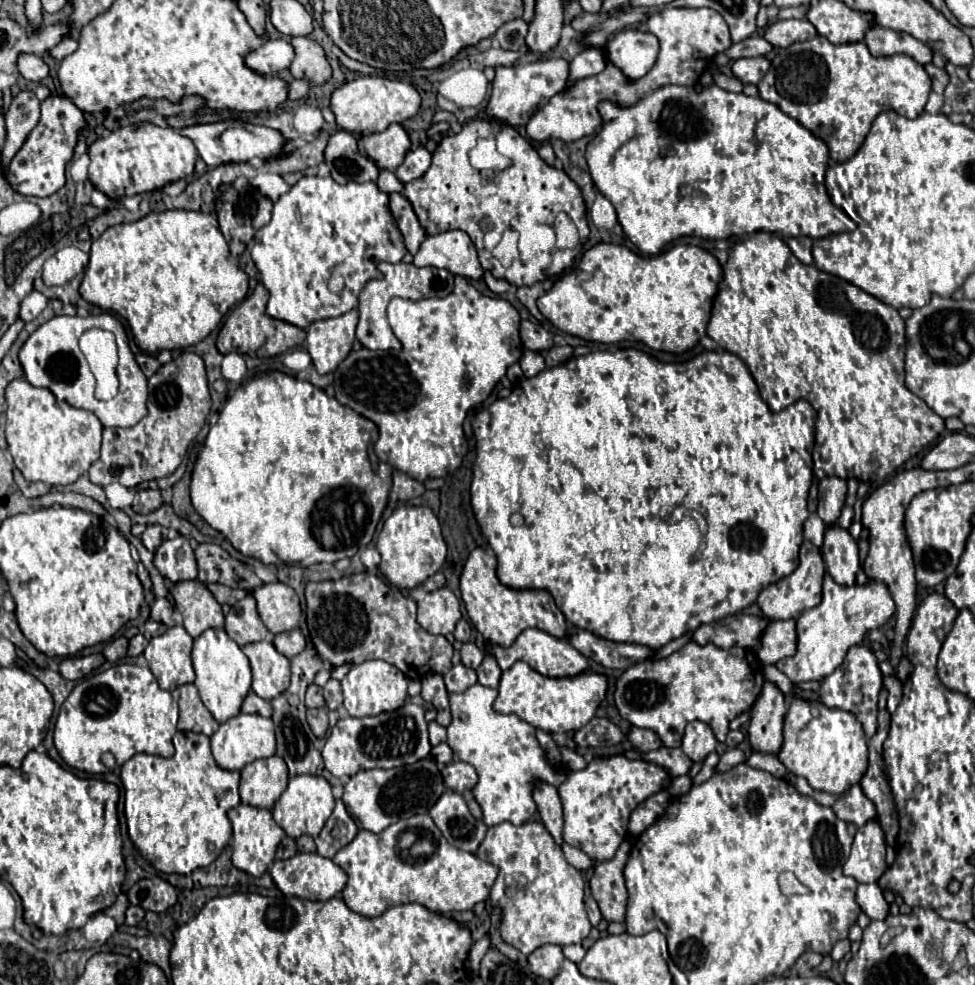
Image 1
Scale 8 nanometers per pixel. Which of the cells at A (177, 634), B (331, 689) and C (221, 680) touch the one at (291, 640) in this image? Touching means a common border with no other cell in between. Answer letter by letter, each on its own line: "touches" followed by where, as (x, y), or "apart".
A: apart
B: apart
C: apart

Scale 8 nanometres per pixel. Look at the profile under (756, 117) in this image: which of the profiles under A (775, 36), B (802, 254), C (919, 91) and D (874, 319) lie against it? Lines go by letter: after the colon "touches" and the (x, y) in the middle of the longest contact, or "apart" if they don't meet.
A: apart
B: touches (799, 236)
C: touches (800, 124)
D: touches (767, 231)

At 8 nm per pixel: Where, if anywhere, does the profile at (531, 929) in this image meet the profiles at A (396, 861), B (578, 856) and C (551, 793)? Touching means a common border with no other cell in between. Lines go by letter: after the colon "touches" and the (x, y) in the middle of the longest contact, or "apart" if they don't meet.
A: touches (496, 875)
B: touches (569, 862)
C: touches (550, 834)

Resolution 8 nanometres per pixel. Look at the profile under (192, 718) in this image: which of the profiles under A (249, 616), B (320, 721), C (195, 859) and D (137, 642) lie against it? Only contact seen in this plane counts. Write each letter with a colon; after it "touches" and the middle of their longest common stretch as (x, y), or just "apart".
A: apart
B: apart
C: touches (194, 732)
D: apart

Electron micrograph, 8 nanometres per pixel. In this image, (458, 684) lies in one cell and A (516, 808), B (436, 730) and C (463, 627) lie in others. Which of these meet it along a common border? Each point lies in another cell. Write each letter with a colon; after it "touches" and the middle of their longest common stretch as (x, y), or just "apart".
A: touches (464, 690)
B: apart
C: apart

